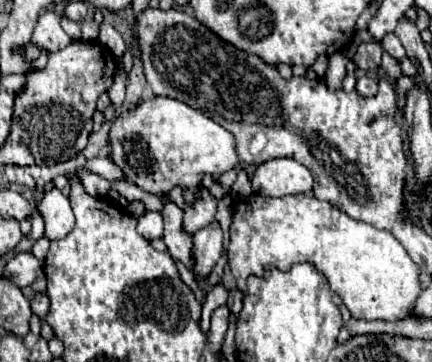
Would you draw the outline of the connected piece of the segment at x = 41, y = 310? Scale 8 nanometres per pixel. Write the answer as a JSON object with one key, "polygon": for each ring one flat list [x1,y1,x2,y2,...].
{"polygon":[[38,292,38,294,32,298,32,312,38,314,40,318,44,318,44,316,48,314,48,306,50,306,50,302,48,302,48,296,46,296,46,294]]}

